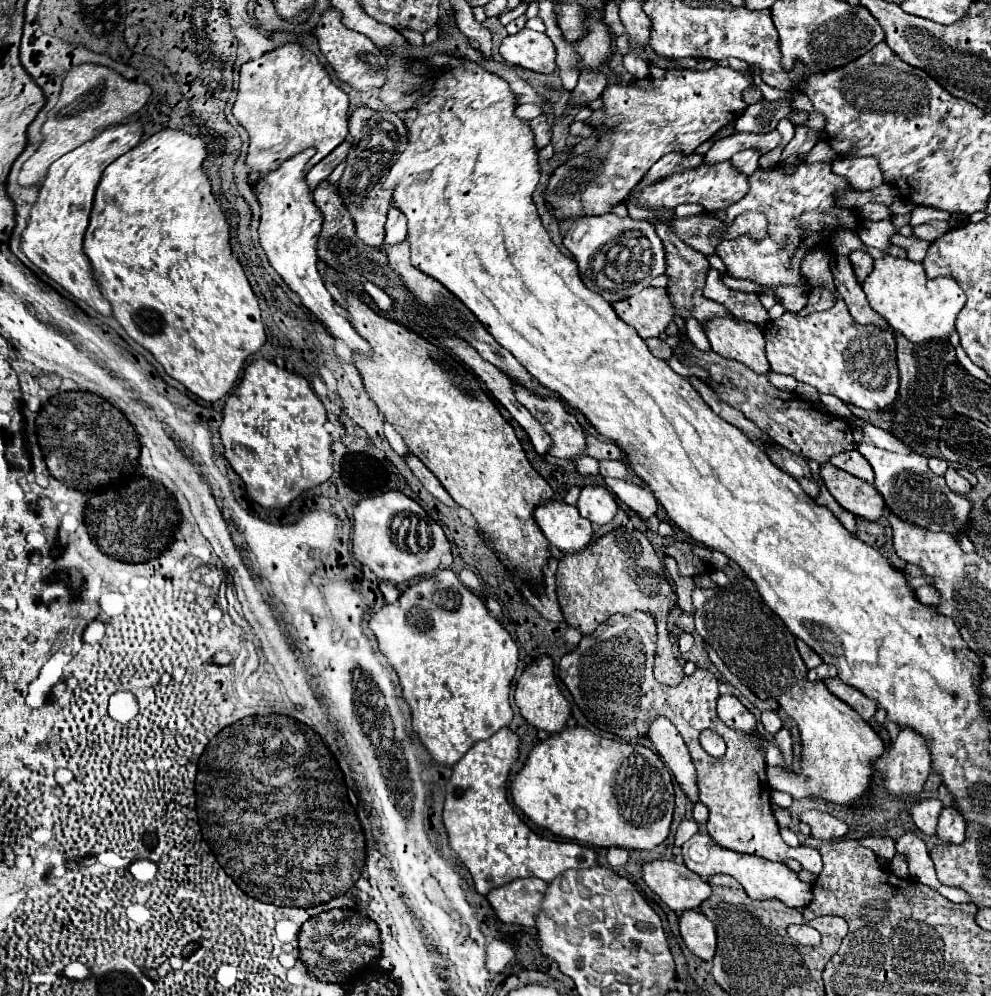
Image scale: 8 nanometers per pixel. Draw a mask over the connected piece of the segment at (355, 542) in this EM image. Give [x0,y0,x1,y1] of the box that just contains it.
[352,490,450,584]

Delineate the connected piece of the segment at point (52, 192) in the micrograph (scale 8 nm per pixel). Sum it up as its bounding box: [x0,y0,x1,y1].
[20,122,142,316]

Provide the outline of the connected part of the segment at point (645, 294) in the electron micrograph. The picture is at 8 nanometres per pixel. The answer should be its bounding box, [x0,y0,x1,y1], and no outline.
[614,286,676,340]

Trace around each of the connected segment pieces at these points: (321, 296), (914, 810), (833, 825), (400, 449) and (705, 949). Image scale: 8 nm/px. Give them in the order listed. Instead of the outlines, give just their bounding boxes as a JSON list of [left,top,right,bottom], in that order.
[[254,148,370,354],[910,798,944,836],[800,810,848,840],[384,422,410,458],[680,910,716,960]]

